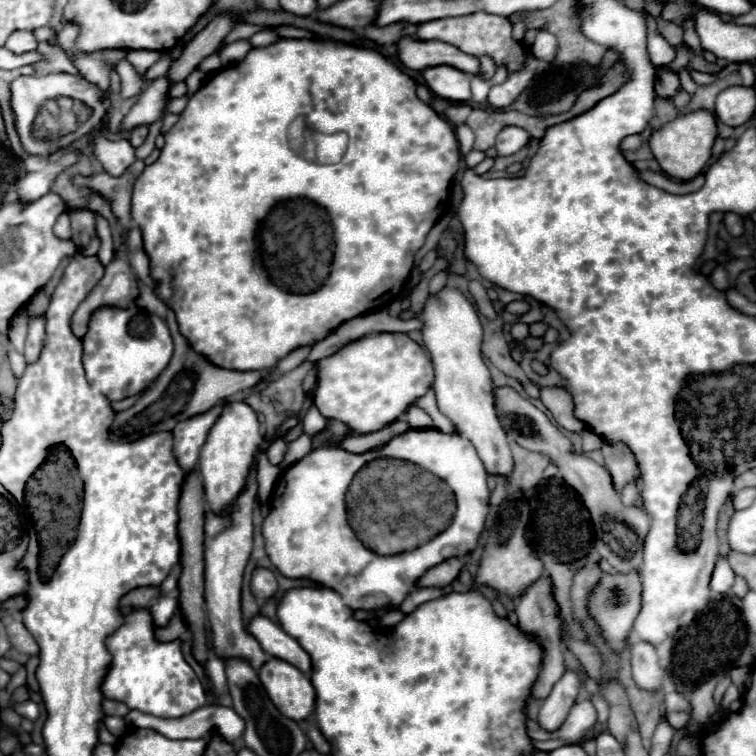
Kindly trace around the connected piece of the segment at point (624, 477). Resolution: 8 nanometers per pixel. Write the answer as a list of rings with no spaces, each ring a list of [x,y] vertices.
[[[603,444],[601,448],[605,466],[613,476],[613,484],[617,490],[621,490],[627,482],[635,480],[639,470],[635,464],[635,458],[631,456],[631,450],[625,444]]]

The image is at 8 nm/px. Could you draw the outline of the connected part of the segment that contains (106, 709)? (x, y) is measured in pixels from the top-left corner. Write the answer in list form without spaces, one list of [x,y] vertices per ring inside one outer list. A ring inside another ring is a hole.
[[[103,700],[101,702],[101,712],[103,716],[125,716],[129,712],[129,708],[121,702],[113,702],[113,700]]]

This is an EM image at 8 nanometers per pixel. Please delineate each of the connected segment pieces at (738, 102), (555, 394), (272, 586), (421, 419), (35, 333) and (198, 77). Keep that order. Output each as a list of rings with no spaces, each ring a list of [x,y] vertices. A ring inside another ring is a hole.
[[[747,86],[725,88],[717,96],[717,118],[727,126],[741,126],[755,116],[755,90]]]
[[[541,388],[541,400],[553,412],[559,426],[571,432],[587,430],[587,426],[581,420],[575,420],[575,414],[573,414],[575,406],[573,406],[571,394],[565,388]]]
[[[257,568],[251,578],[251,592],[257,598],[265,598],[265,600],[271,598],[277,592],[277,580],[275,580],[273,572],[265,570],[265,568]]]
[[[411,406],[411,410],[407,412],[407,422],[413,428],[433,428],[431,416],[425,410],[421,410],[419,406]]]
[[[33,318],[29,322],[29,334],[27,334],[27,344],[25,344],[25,360],[35,362],[41,354],[43,348],[43,338],[45,338],[45,318]]]
[[[199,68],[193,70],[193,72],[187,76],[187,80],[185,80],[185,82],[187,82],[187,88],[189,88],[187,94],[195,94],[195,92],[201,88],[201,84],[205,82],[205,78],[207,78],[207,76],[205,76]]]

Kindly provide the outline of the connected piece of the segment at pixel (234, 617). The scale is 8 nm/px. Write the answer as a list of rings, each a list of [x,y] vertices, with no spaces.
[[[253,462],[251,472],[247,476],[247,484],[231,504],[229,512],[205,514],[205,604],[207,604],[207,618],[213,630],[215,654],[221,658],[233,658],[233,656],[247,658],[251,666],[259,670],[271,656],[263,652],[259,642],[243,628],[243,620],[241,620],[241,582],[243,582],[243,570],[247,566],[253,548],[251,512],[257,496],[255,476],[257,470]]]

